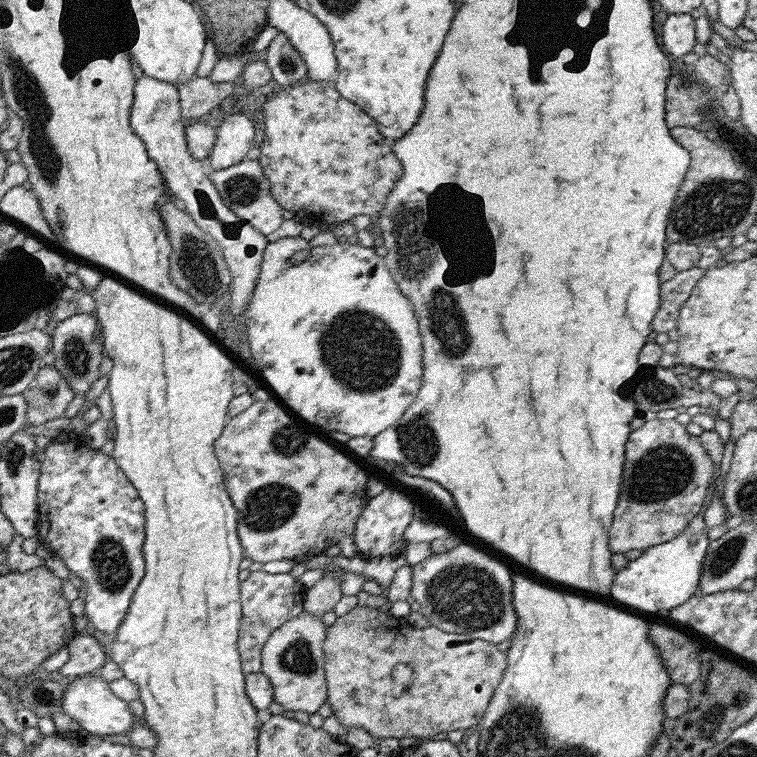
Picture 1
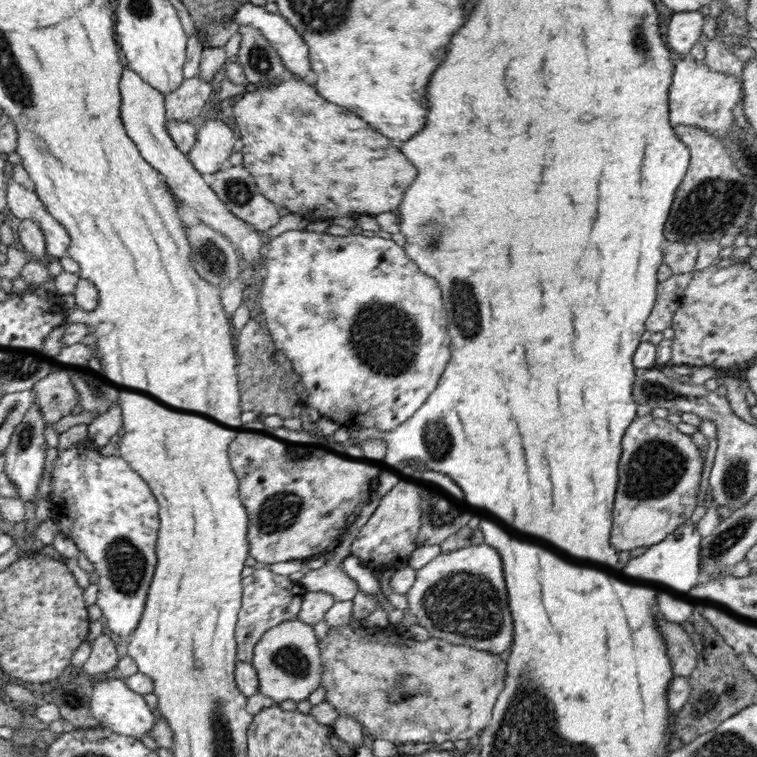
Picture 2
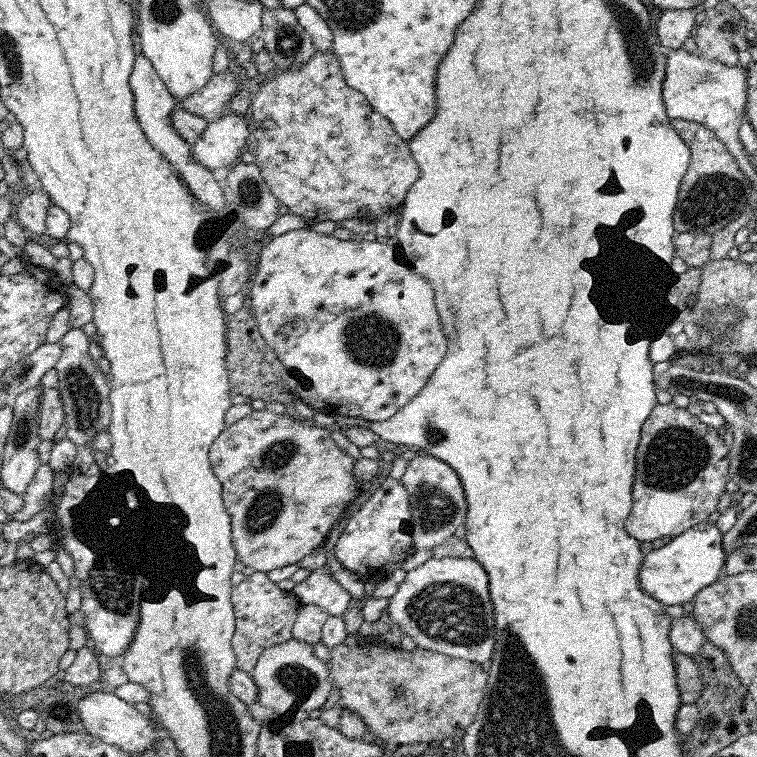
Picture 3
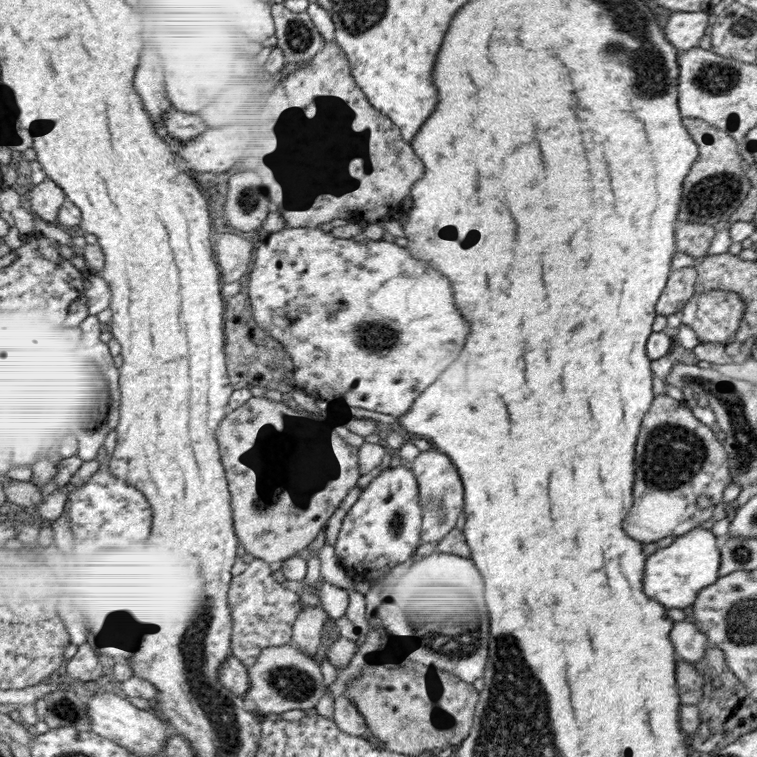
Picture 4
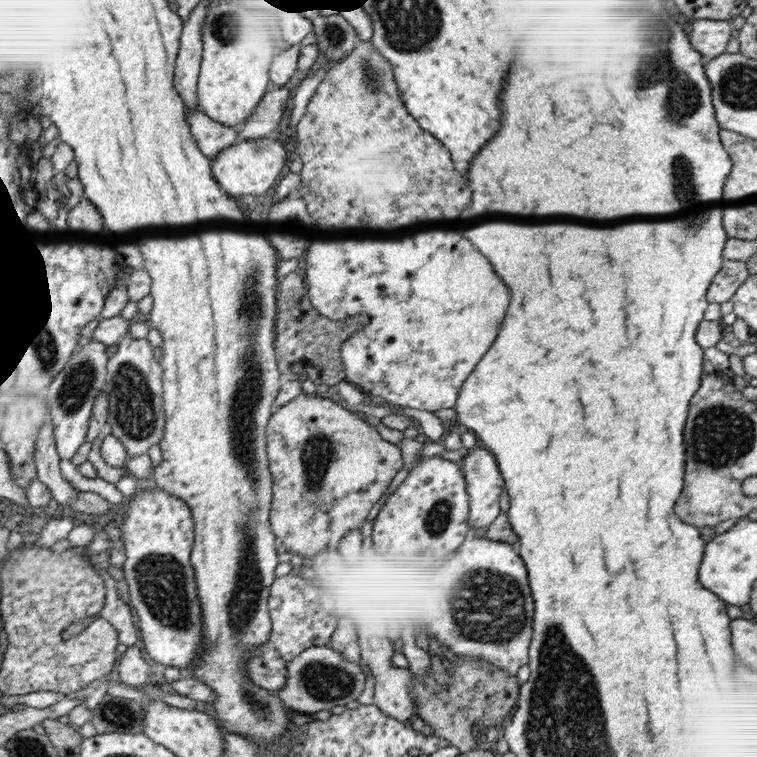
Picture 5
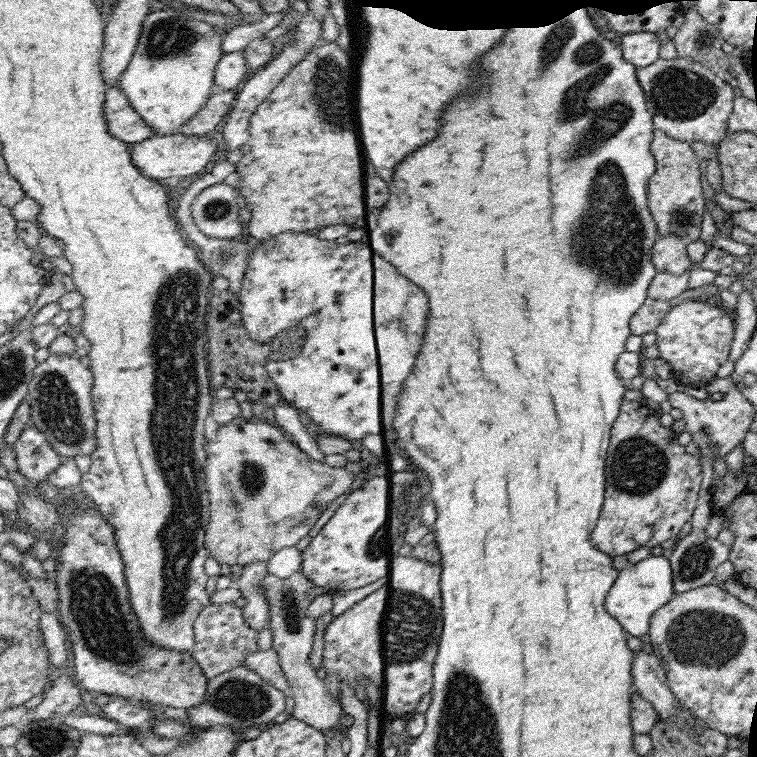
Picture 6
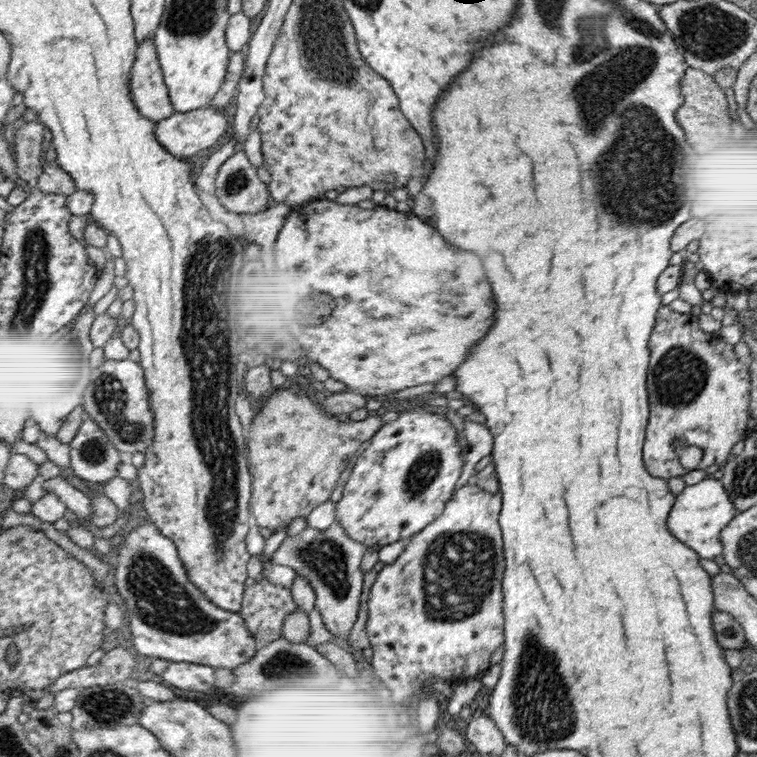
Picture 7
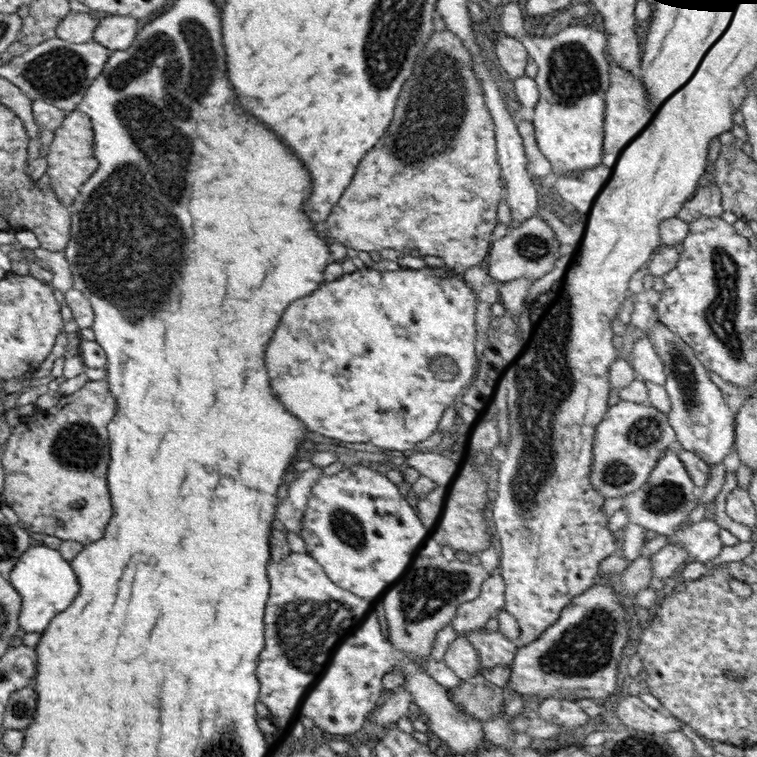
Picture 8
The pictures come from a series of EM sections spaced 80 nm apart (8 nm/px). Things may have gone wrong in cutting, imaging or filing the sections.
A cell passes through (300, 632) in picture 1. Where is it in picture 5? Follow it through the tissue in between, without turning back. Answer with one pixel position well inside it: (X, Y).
(319, 679)

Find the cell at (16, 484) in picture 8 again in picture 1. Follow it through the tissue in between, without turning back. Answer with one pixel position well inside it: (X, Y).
(666, 476)

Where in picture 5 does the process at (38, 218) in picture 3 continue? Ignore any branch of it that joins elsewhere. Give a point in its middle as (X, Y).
(85, 222)

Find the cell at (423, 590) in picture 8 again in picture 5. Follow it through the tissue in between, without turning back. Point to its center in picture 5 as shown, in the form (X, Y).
(393, 687)

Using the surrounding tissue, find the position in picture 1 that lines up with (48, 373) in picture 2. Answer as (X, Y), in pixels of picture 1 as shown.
(42, 375)

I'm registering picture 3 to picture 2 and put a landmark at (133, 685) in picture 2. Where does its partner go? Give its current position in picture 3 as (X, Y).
(118, 695)

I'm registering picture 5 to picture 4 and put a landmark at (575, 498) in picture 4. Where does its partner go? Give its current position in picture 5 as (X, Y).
(621, 484)

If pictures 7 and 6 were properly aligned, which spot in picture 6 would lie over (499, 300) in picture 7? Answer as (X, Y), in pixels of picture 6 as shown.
(446, 334)

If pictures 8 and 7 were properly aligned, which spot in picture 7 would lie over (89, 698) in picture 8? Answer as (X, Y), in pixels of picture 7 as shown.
(665, 624)

